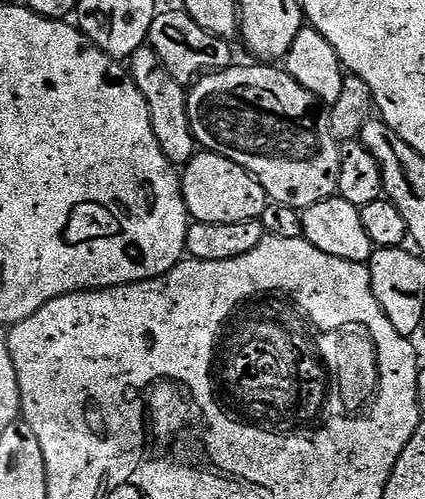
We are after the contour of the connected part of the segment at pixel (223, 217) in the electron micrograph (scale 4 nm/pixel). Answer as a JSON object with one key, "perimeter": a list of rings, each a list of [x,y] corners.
{"perimeter":[[[197,152],[183,167],[180,188],[192,222],[242,224],[242,220],[259,219],[270,201],[253,174],[221,154]]]}

